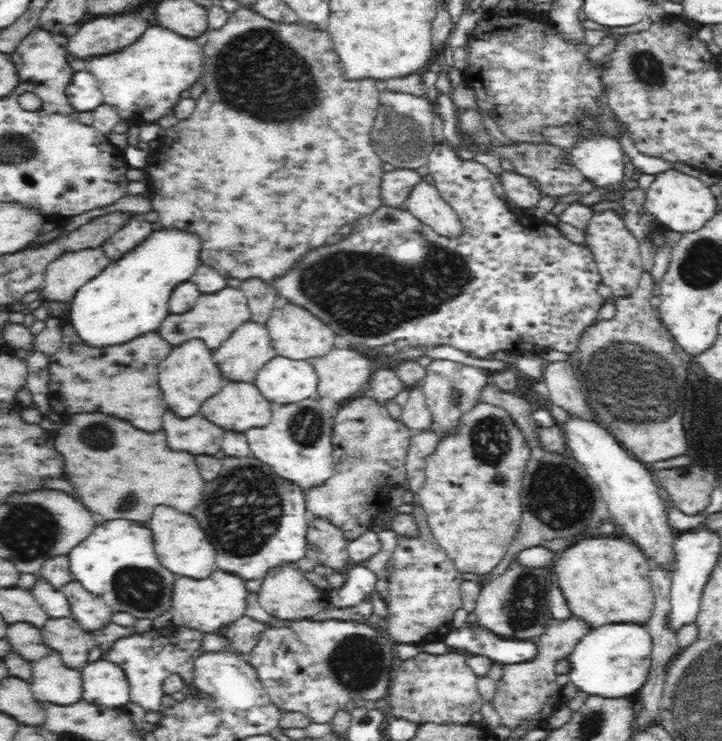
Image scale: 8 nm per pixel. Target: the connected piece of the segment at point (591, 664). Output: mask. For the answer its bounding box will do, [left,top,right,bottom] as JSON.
[568,624,652,699]

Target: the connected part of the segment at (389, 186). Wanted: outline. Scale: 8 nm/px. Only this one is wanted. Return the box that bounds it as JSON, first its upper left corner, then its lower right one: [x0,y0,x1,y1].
[380,168,423,207]

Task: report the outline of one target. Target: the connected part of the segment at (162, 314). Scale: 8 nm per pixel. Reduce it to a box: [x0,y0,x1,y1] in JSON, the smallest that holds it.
[63,228,201,349]

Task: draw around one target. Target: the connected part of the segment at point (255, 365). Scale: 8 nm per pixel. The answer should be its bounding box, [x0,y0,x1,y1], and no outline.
[212,321,276,384]

